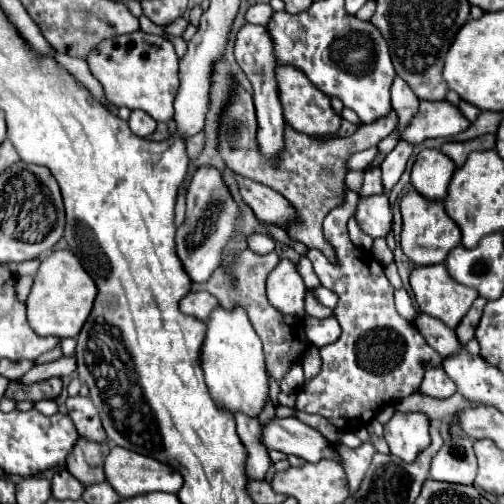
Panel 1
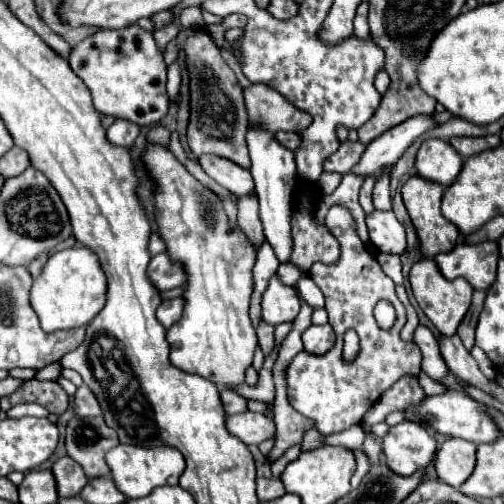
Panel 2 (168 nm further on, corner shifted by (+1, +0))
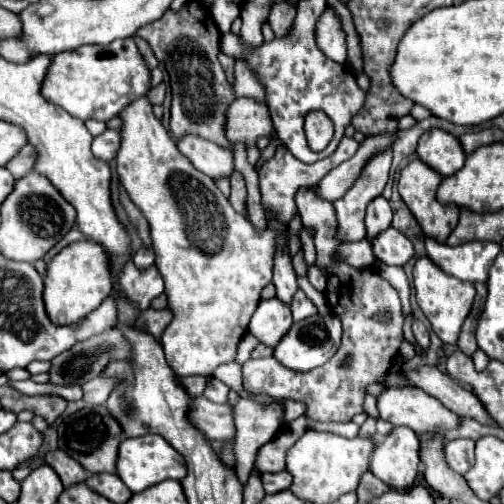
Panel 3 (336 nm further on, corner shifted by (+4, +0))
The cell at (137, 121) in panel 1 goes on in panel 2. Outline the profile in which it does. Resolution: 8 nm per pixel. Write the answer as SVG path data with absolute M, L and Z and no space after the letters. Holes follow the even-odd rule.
M115 120L115 122L107 128L107 140L109 140L113 146L131 148L137 136L139 136L139 126L137 126L137 124L129 124L127 120Z

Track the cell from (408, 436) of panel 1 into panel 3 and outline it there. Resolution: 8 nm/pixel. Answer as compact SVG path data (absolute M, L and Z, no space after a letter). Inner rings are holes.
M396 426L376 444L370 458L370 472L390 488L410 488L418 476L420 440L410 428Z

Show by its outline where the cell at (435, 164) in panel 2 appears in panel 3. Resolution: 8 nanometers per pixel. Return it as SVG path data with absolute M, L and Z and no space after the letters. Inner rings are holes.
M432 128L420 138L416 154L424 164L428 164L440 176L456 174L466 160L466 154L462 154L458 138L440 128Z

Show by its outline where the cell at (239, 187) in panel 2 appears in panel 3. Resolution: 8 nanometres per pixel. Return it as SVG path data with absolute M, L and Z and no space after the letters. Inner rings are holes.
M184 136L178 142L178 150L192 162L192 166L214 180L228 178L234 172L234 156L214 142L198 136Z

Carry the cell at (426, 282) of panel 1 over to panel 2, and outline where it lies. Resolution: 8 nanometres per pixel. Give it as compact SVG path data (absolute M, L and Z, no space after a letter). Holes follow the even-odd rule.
M421 258L419 262L413 264L411 274L409 274L409 282L415 294L415 300L419 302L421 310L425 312L425 316L433 322L433 326L443 334L443 336L453 336L457 332L457 326L461 324L465 312L471 306L471 294L473 294L473 286L467 280L445 280L437 268L437 264L431 258Z

